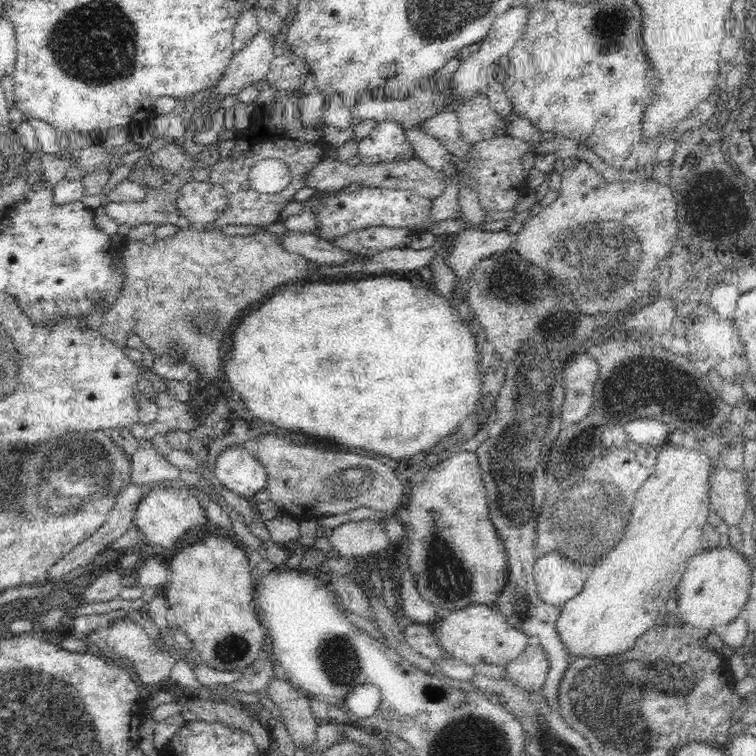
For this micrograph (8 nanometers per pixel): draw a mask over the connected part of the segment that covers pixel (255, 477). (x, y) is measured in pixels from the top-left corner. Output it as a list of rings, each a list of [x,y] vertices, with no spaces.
[[[242,444],[225,448],[218,455],[212,471],[222,486],[246,498],[266,486],[264,465]]]

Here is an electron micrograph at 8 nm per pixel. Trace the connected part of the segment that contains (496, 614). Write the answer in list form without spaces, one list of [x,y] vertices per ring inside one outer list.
[[[470,604],[462,610],[442,613],[433,627],[435,639],[444,651],[445,657],[460,658],[472,667],[476,664],[506,666],[516,660],[529,643],[529,636],[508,623],[500,611],[482,604]]]

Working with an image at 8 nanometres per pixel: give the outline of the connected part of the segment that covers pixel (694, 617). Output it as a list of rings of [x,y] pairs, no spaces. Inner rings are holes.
[[[717,545],[690,558],[676,591],[678,607],[675,614],[680,623],[691,629],[712,630],[727,627],[743,615],[754,584],[753,570],[742,553]]]

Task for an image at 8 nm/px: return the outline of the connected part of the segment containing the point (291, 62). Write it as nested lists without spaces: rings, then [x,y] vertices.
[[[279,51],[273,59],[270,73],[266,76],[270,87],[276,91],[296,91],[302,88],[304,65],[291,56],[284,56]]]

